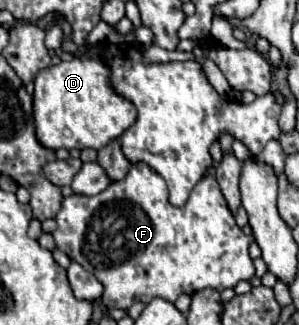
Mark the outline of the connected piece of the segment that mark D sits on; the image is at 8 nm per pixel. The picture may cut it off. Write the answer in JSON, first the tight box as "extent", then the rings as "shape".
{"extent":[34,58,136,150],"shape":[[[74,58],[38,72],[34,80],[34,124],[42,146],[50,150],[100,150],[136,122],[136,108],[112,90],[108,74],[108,66],[96,58]]]}

